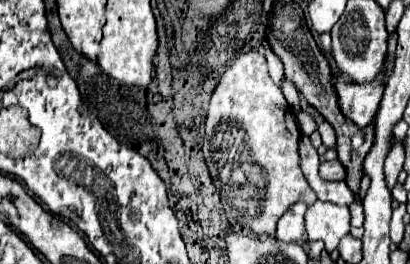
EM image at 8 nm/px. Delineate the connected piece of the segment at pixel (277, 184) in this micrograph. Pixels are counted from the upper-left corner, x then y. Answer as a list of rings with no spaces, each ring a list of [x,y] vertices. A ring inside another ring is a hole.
[[[258,50],[238,56],[214,88],[202,144],[212,182],[220,192],[222,208],[232,224],[248,228],[258,236],[266,234],[274,238],[278,218],[294,202],[316,202],[316,194],[300,170],[298,140],[300,128],[296,116],[288,108],[280,86],[272,82],[266,58]]]

